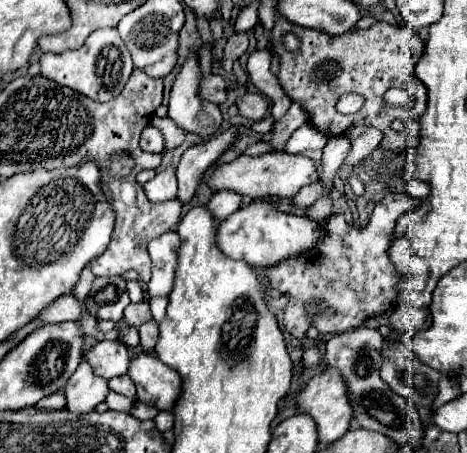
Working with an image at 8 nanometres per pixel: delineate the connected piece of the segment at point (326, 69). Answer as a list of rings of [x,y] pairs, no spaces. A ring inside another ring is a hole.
[[[278,19],[274,25],[274,47],[280,55],[280,85],[286,95],[300,103],[308,113],[308,121],[326,137],[344,135],[346,129],[364,121],[382,131],[382,151],[398,153],[400,147],[408,145],[408,131],[394,131],[390,125],[394,119],[402,119],[406,127],[412,127],[416,119],[424,113],[426,107],[426,87],[414,73],[414,65],[418,63],[424,43],[410,27],[394,27],[388,23],[374,23],[368,29],[352,29],[342,35],[328,35],[322,31],[306,29],[288,23],[286,19]],[[286,33],[294,33],[300,39],[300,49],[288,51],[282,43]],[[392,87],[402,87],[410,93],[410,107],[388,107],[384,103],[384,93]],[[358,93],[364,97],[364,107],[354,115],[342,115],[336,111],[336,101],[340,95]]]

